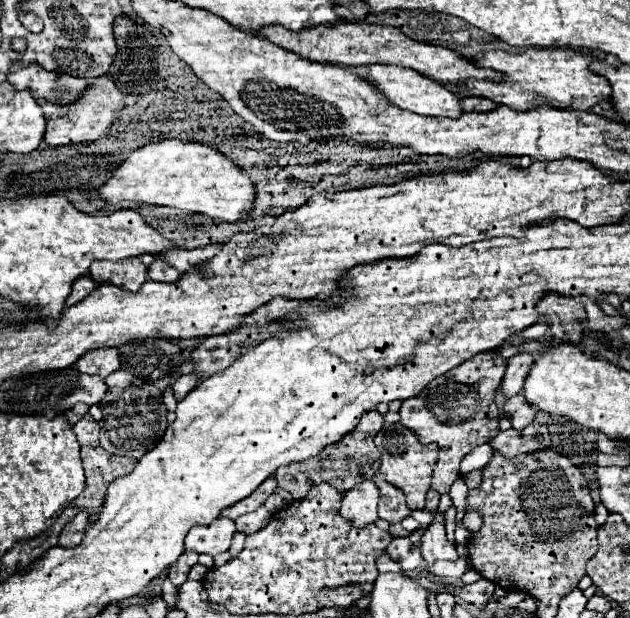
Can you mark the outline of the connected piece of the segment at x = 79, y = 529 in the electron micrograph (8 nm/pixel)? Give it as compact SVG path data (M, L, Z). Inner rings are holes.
M80 512L78 516L74 516L74 520L72 520L70 524L66 524L66 528L62 530L60 540L58 540L58 546L62 546L62 548L78 546L78 542L82 542L82 538L84 538L86 528L88 528L90 522L94 522L94 520L96 520L96 516L86 514L86 512Z

